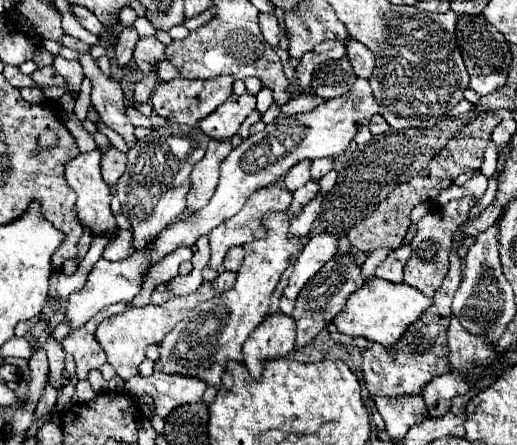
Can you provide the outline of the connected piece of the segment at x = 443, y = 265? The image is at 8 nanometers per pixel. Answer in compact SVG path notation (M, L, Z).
M466 196L460 200L452 200L436 210L432 210L430 214L426 214L420 222L418 222L418 234L414 236L410 248L412 248L412 256L406 264L404 270L404 282L410 284L412 288L416 288L420 294L424 296L434 296L436 290L440 288L444 276L448 274L448 256L450 256L450 248L452 248L452 234L454 230L458 230L458 226L468 218L470 208L474 208L478 204L476 198Z

